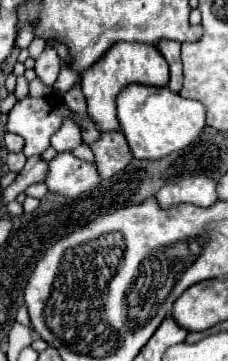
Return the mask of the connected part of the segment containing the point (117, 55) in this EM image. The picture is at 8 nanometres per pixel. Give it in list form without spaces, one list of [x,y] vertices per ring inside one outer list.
[[[119,42],[115,44],[95,66],[83,72],[83,94],[87,100],[87,114],[97,124],[99,132],[121,130],[117,120],[117,96],[129,84],[145,84],[145,86],[167,86],[169,68],[157,46],[139,44],[139,42]]]

